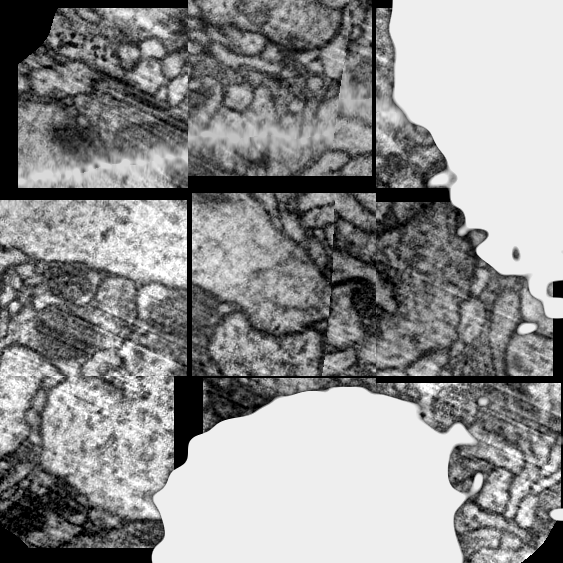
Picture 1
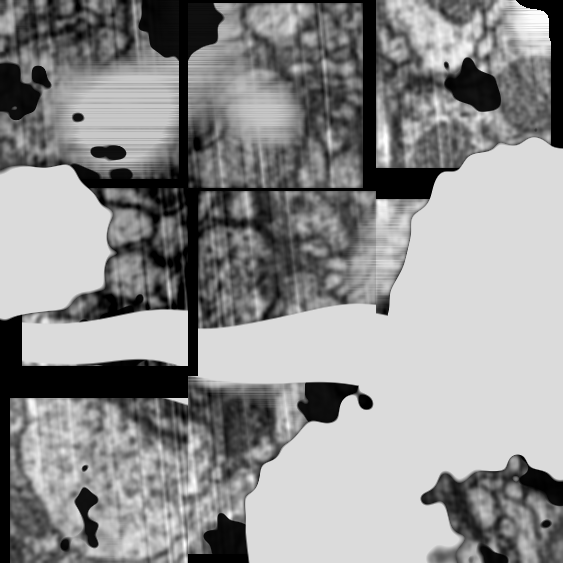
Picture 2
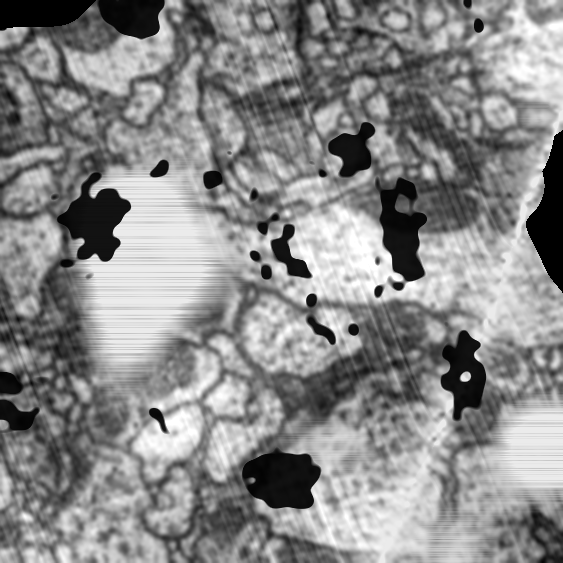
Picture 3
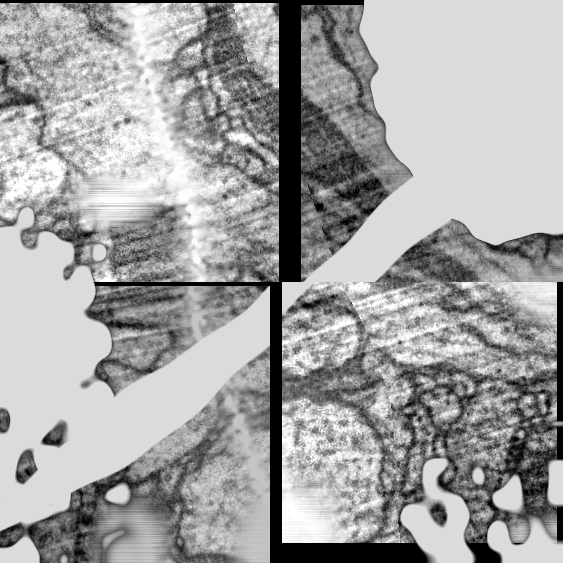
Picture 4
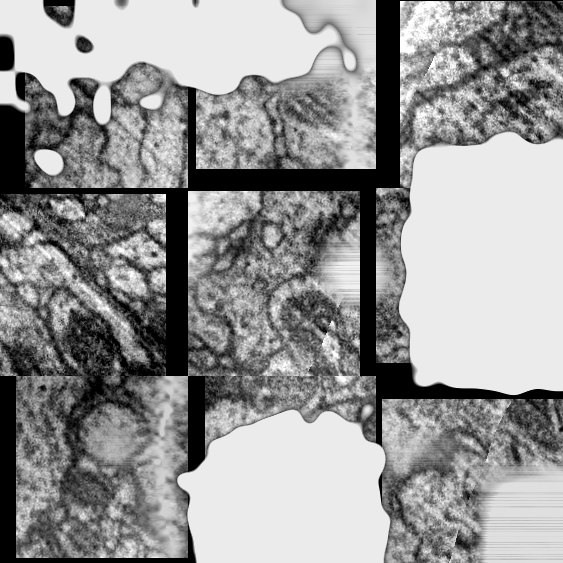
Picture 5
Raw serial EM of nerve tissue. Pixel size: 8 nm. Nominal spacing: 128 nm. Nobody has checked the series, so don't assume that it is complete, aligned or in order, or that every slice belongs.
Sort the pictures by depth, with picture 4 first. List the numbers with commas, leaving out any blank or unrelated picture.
4, 3, 1, 2, 5

